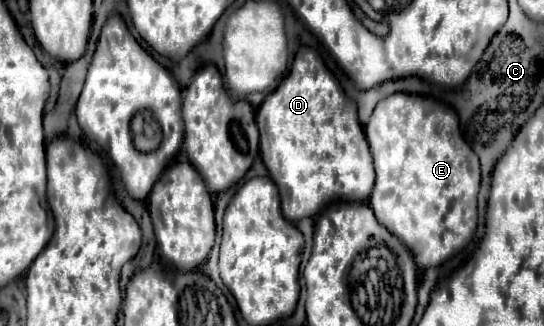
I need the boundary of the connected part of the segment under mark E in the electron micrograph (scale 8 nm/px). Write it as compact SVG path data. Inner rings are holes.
M392 94L378 102L364 130L376 168L376 186L368 200L376 220L412 252L420 268L440 266L470 242L470 232L474 236L478 226L476 196L480 190L480 162L476 152L472 156L472 148L462 136L456 112L450 106L442 108L440 102L430 98Z

